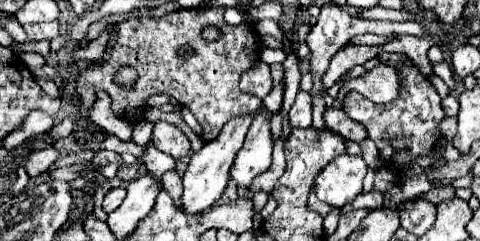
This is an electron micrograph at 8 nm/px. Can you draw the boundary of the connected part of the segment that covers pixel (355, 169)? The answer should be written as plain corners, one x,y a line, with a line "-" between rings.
341,154
319,172
315,180
317,198
331,206
345,206
361,194
365,174
367,164
361,156

